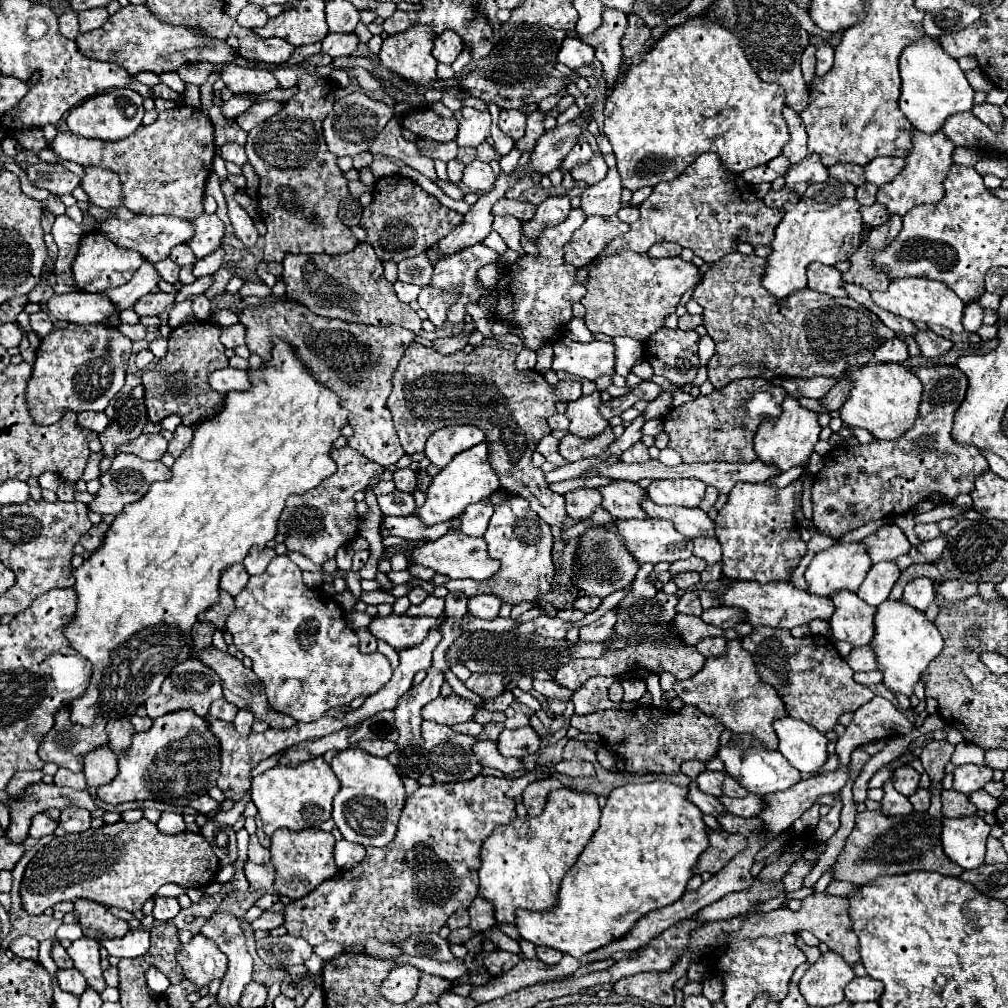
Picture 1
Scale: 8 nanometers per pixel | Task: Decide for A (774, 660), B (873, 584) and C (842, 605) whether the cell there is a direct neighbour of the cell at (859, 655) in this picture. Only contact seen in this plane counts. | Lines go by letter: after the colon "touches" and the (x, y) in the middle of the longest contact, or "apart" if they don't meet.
A: touches (848, 665)
B: apart
C: touches (861, 646)

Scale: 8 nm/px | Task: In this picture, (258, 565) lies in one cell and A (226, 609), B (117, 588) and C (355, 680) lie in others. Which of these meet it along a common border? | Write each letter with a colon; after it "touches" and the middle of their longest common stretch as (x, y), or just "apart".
A: apart
B: touches (250, 549)
C: touches (265, 570)

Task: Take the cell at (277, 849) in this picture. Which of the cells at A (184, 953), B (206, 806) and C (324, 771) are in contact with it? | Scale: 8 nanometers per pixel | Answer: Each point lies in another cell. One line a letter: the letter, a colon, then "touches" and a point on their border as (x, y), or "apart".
A: apart
B: apart
C: touches (293, 830)

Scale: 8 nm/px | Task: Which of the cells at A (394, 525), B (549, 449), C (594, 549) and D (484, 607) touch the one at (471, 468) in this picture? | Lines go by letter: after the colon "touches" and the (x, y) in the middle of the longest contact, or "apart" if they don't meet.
A: touches (429, 524)
B: apart
C: apart
D: apart

